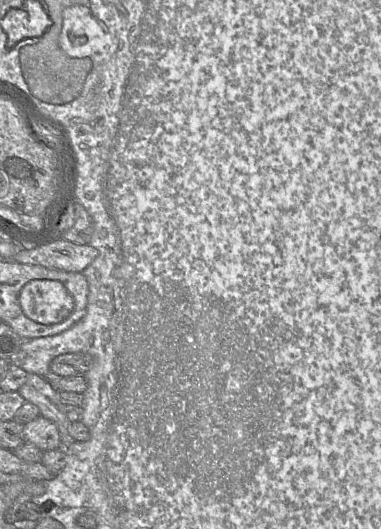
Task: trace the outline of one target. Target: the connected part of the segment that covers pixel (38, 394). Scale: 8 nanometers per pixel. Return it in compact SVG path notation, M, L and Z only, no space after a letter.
M29 374L18 393L26 402L39 408L40 416L52 421L58 428L62 446L77 442L69 433L70 422L63 411L64 404L60 400L60 392L54 389L44 377Z

